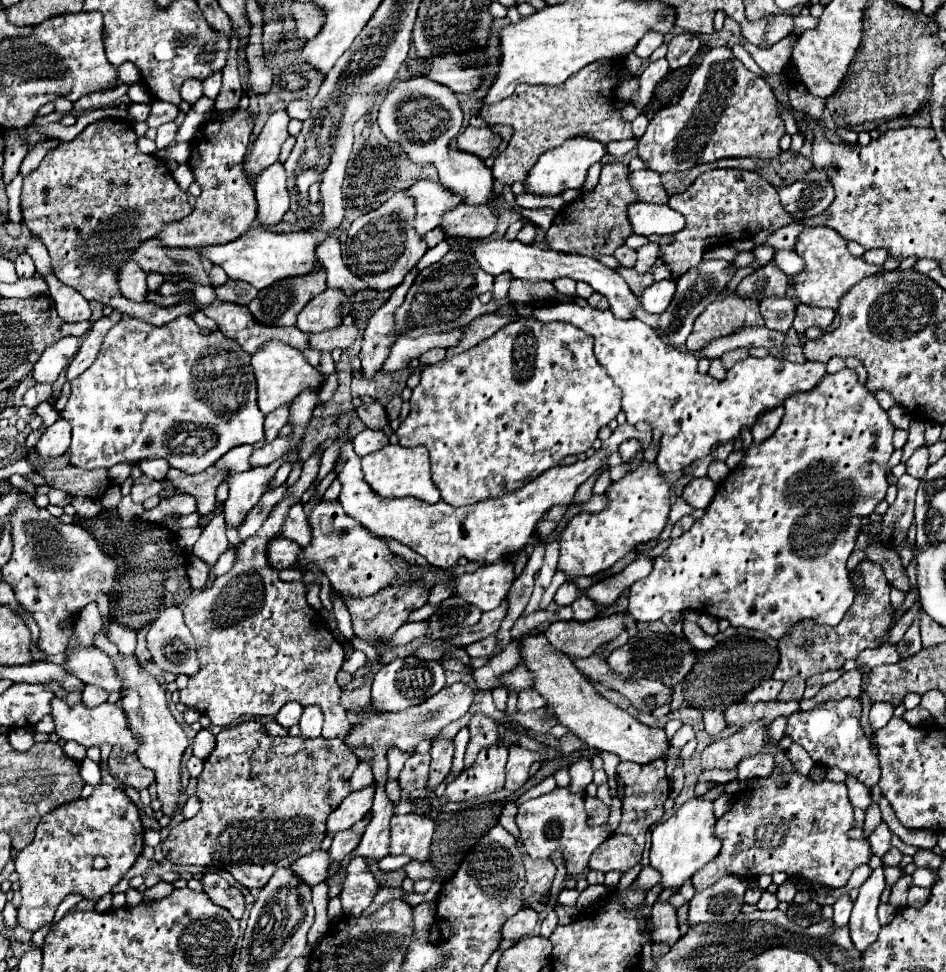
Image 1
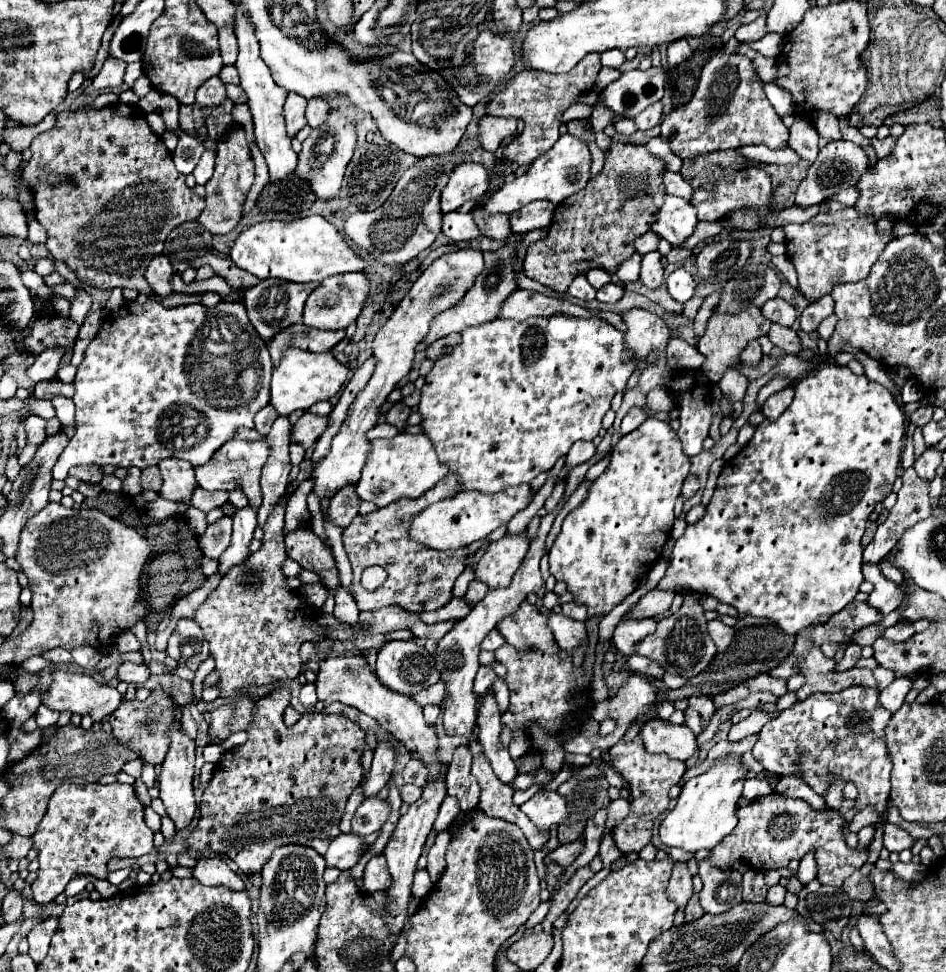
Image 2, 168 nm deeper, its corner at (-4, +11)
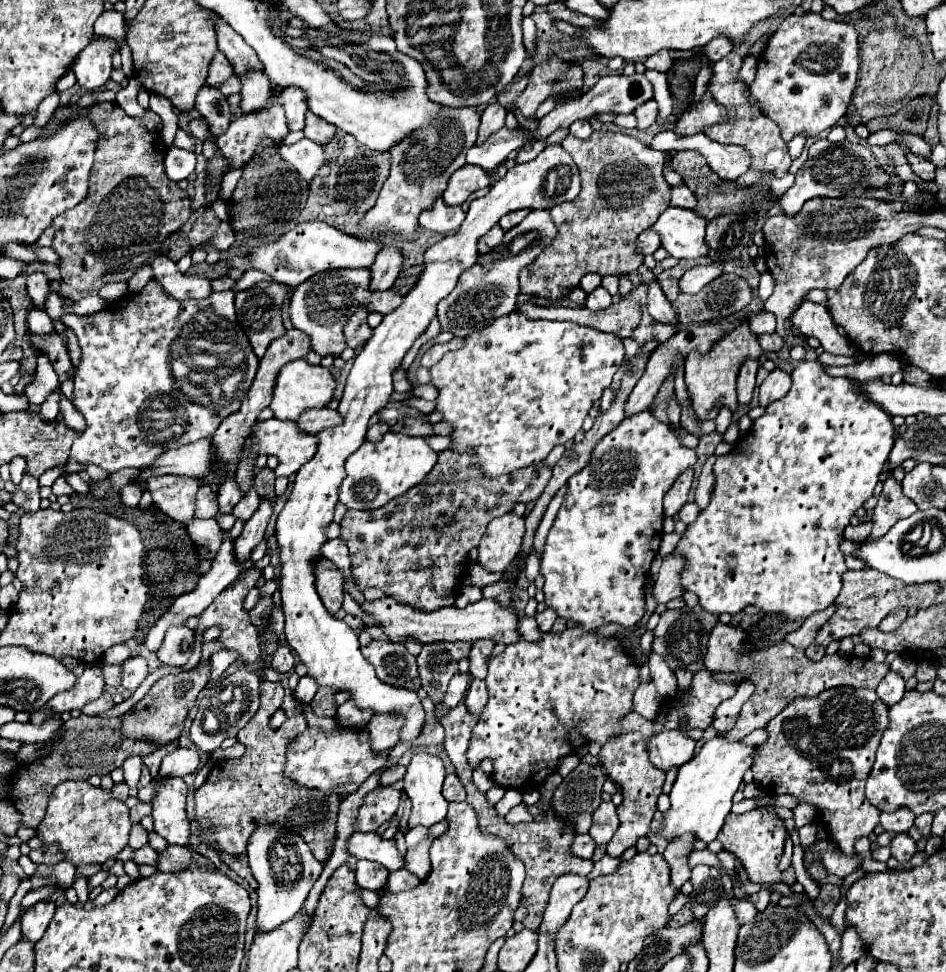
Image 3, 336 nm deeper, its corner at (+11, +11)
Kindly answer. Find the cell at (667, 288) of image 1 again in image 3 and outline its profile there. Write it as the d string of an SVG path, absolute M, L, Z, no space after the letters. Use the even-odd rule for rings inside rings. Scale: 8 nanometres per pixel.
M698 265L686 271L676 283L678 283L680 293L696 295L706 283L716 279L720 273L722 273L722 265Z

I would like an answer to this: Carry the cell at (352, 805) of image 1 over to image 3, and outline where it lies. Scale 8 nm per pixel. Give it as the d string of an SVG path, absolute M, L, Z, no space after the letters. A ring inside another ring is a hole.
M374 715L368 723L370 747L374 753L390 751L398 743L398 731L402 721L392 715Z

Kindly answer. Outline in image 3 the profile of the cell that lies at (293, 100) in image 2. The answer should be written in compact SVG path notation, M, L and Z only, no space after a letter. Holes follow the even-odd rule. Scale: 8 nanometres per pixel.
M284 87L278 95L280 105L284 107L286 113L286 123L290 131L300 131L304 127L304 115L308 111L306 103L304 103L304 93L298 87Z

